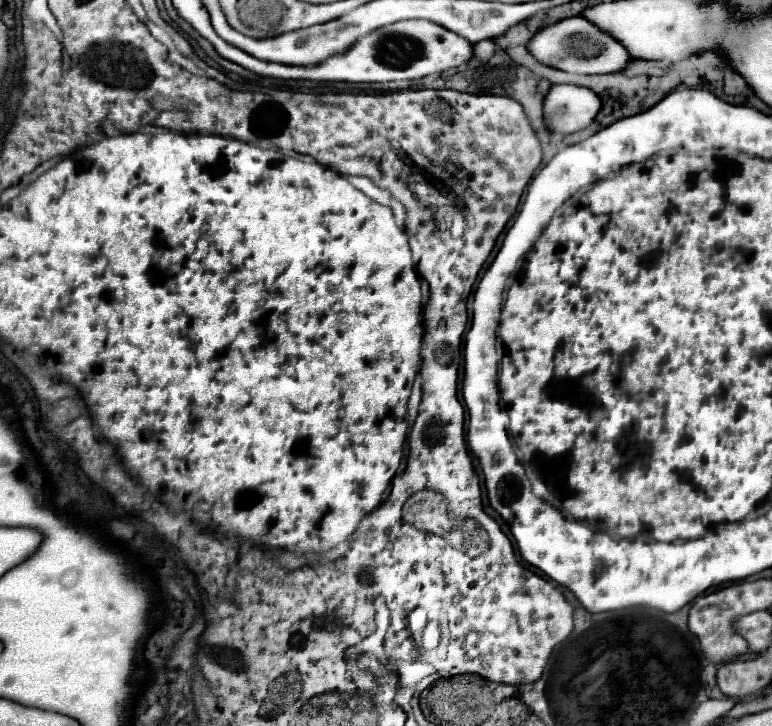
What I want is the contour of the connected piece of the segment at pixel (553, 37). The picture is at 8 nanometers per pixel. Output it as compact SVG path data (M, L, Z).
M583 16L565 18L541 28L531 38L531 44L527 44L527 50L541 64L547 64L563 72L575 72L575 74L611 74L623 70L631 60L629 52L615 38L599 30L595 24L587 22Z

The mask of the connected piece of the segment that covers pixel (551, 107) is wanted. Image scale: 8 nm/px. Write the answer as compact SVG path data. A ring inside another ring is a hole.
M551 86L543 100L547 130L567 136L587 128L601 108L599 96L583 86Z

